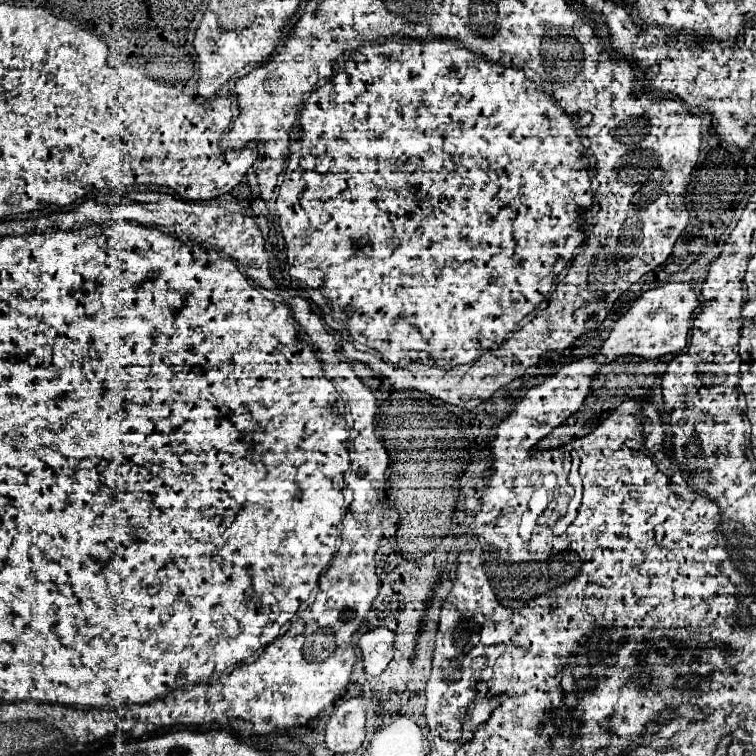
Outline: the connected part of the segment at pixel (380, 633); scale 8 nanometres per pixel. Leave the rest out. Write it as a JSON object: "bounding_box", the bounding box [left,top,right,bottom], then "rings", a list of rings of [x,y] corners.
{"bounding_box":[359,627,395,675],"rings":[[[377,627],[367,631],[359,639],[359,647],[363,651],[363,661],[365,661],[365,673],[369,675],[381,675],[389,661],[393,659],[393,641],[395,633],[387,627]]]}

